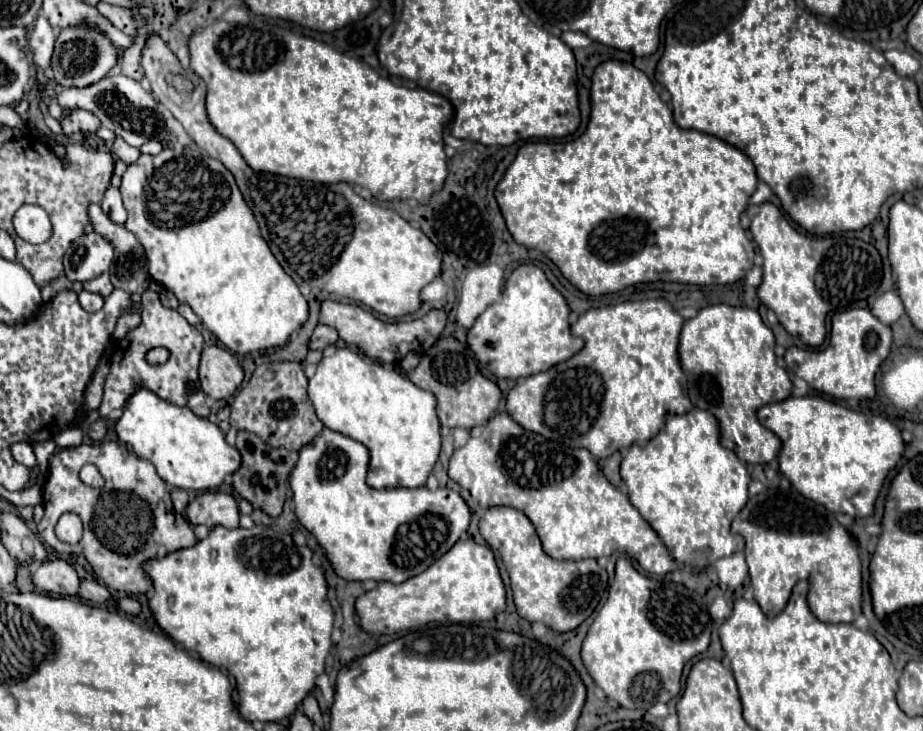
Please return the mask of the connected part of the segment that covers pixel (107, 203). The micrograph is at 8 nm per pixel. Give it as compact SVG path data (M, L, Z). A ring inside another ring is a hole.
M110 186L104 194L104 200L102 200L102 210L116 222L116 224L124 224L126 222L126 208L122 204L122 196L120 196L120 190Z

